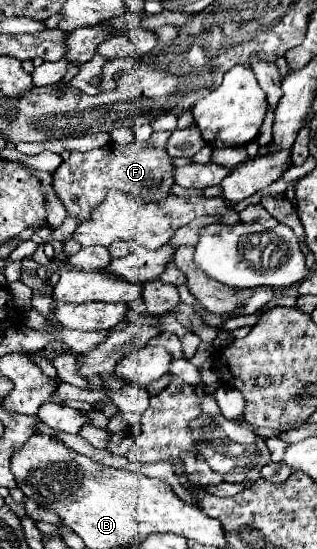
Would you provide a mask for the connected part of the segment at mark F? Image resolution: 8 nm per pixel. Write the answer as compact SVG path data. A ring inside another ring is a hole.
M149 124L132 127L134 140L128 145L119 143L109 143L109 147L99 147L87 153L75 151L71 153L69 159L65 159L57 171L53 173L53 189L63 201L67 213L75 215L77 219L85 221L103 199L109 189L119 189L123 193L131 193L135 197L147 199L147 201L157 201L165 195L169 195L169 189L173 185L171 177L171 159L167 155L167 141L171 137L169 131L155 131ZM144 142L149 143L149 147L143 147Z

